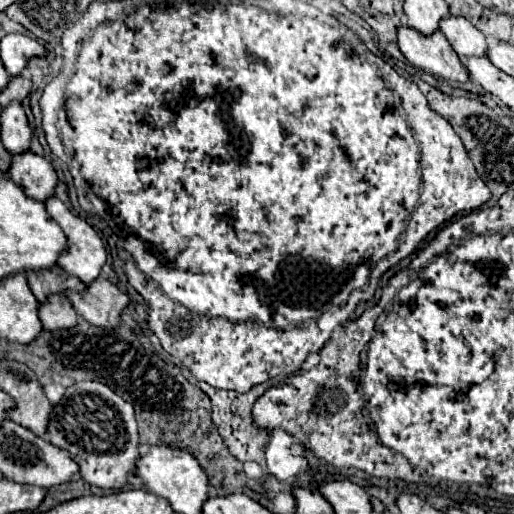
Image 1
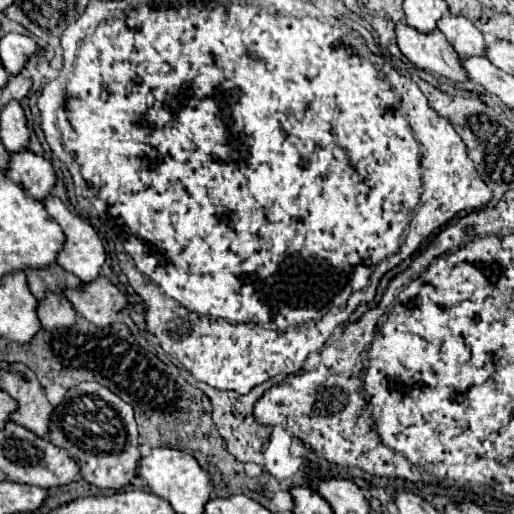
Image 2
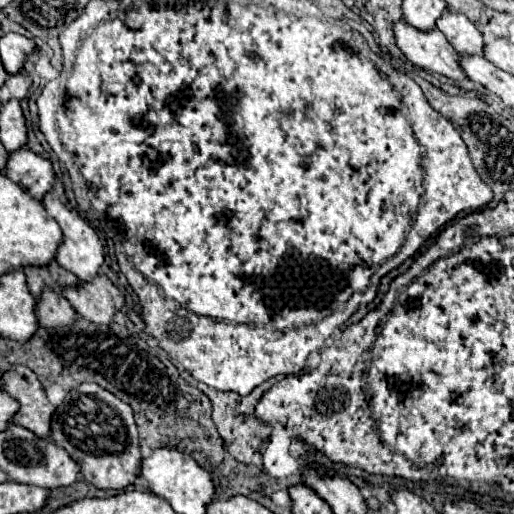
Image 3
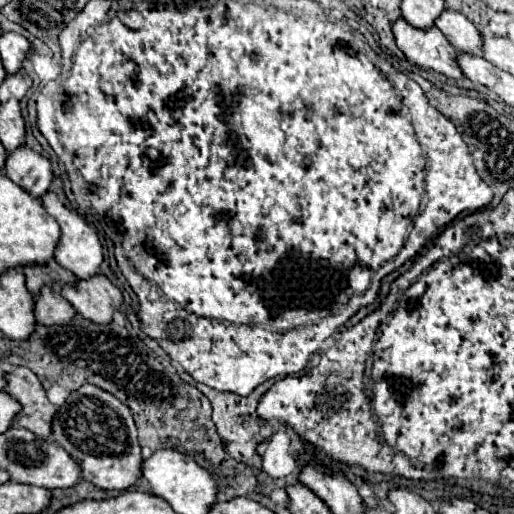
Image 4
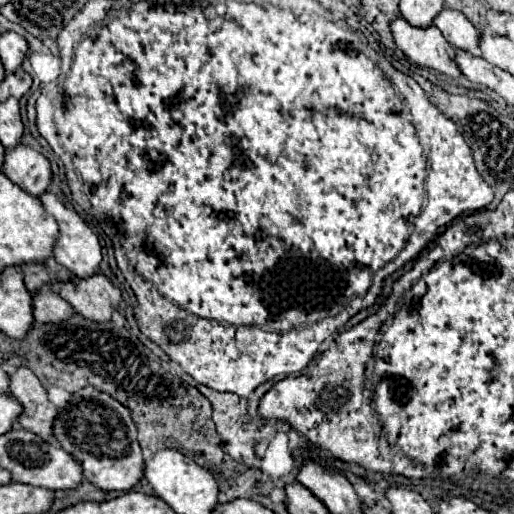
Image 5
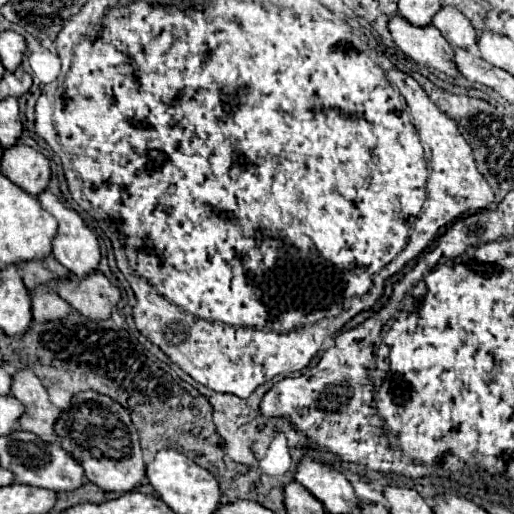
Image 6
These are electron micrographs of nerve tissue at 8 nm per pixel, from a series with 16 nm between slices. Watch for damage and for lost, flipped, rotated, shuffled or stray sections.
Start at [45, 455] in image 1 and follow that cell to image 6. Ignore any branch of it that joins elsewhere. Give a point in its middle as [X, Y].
[33, 462]

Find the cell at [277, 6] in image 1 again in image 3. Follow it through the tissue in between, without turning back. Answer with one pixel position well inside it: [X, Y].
[267, 169]

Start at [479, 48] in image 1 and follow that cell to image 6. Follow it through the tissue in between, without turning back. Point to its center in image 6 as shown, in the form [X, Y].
[456, 28]

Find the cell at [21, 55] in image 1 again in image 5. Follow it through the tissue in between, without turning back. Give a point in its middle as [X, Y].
[13, 47]

